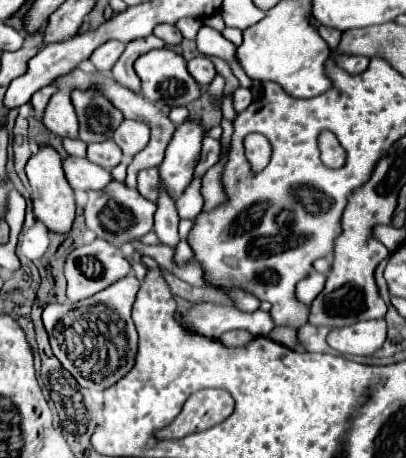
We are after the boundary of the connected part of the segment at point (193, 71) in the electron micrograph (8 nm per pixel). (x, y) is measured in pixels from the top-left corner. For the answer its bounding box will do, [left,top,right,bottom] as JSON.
[186,55,216,85]

